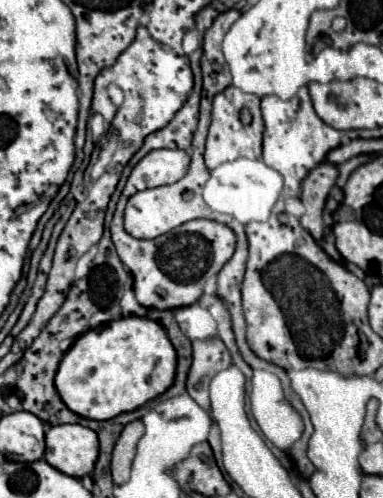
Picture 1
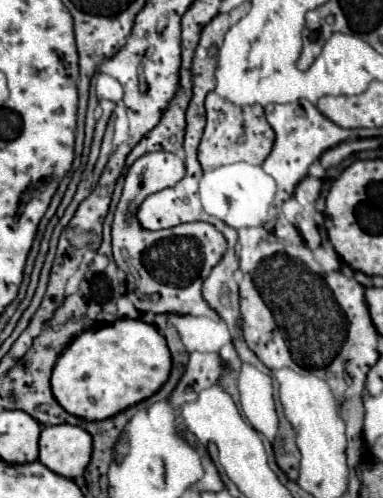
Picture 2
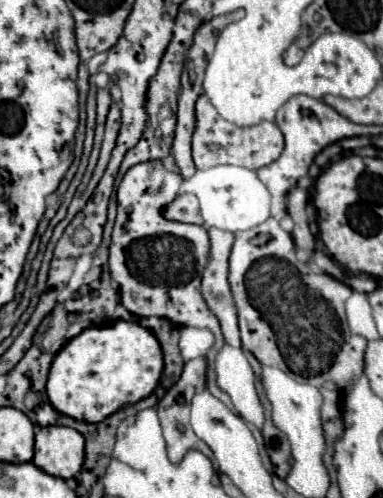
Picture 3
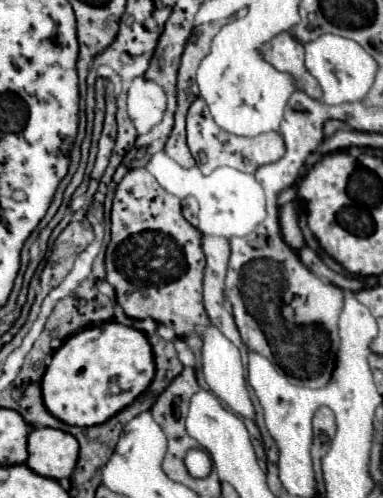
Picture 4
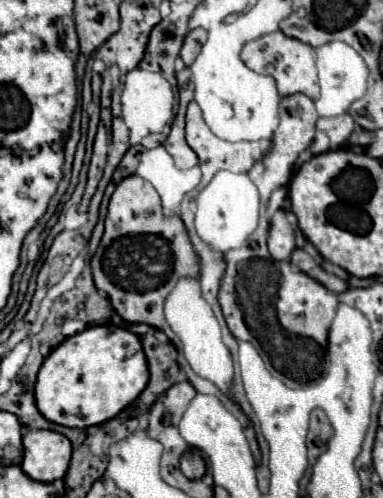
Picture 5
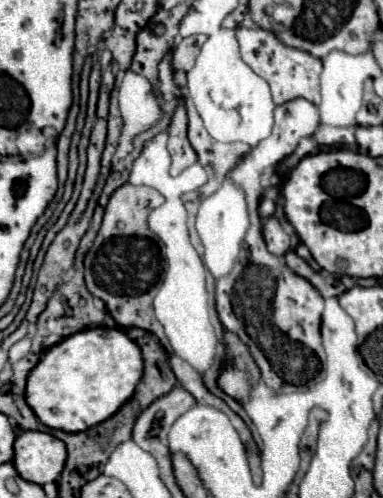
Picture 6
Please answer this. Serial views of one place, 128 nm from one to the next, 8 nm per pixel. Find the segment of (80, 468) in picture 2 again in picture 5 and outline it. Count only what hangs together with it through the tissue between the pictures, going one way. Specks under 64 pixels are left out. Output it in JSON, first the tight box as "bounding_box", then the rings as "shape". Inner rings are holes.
{"bounding_box":[22,430,72,482],"shape":[[[28,430],[24,434],[22,470],[40,482],[64,478],[72,456],[72,444],[54,430]]]}

